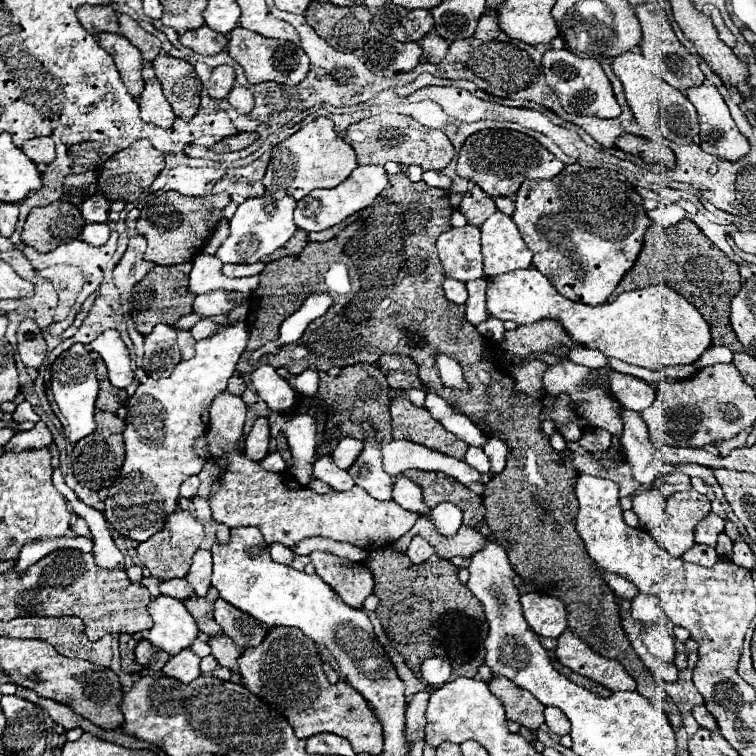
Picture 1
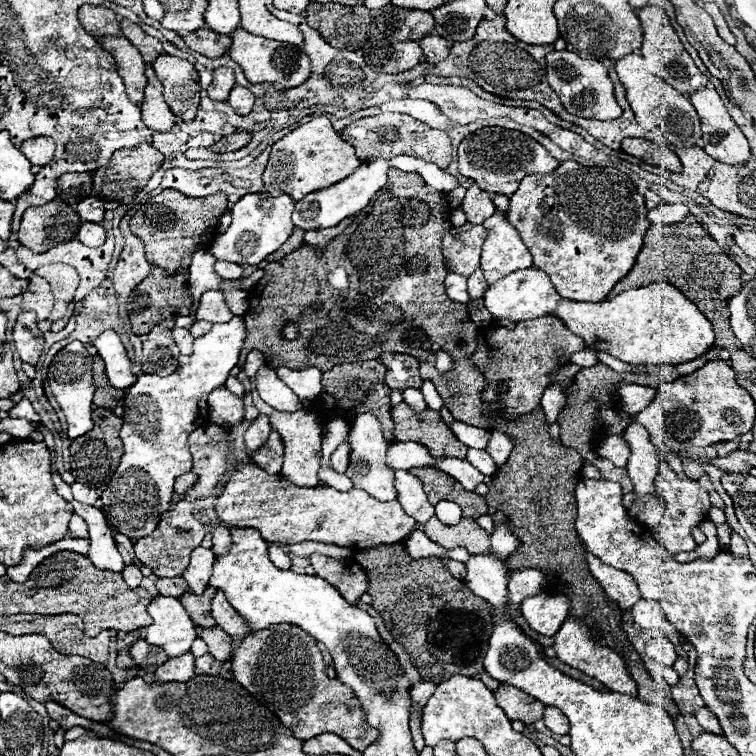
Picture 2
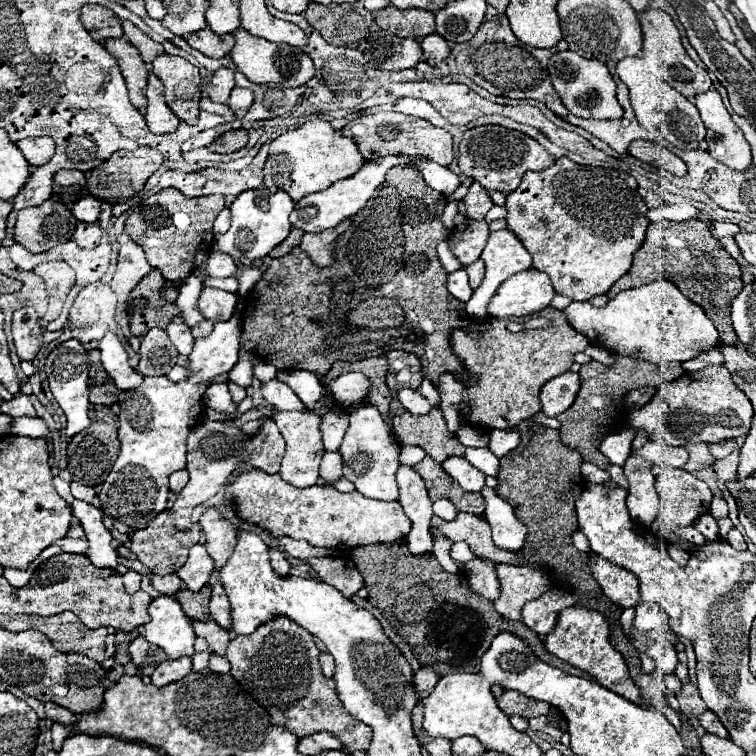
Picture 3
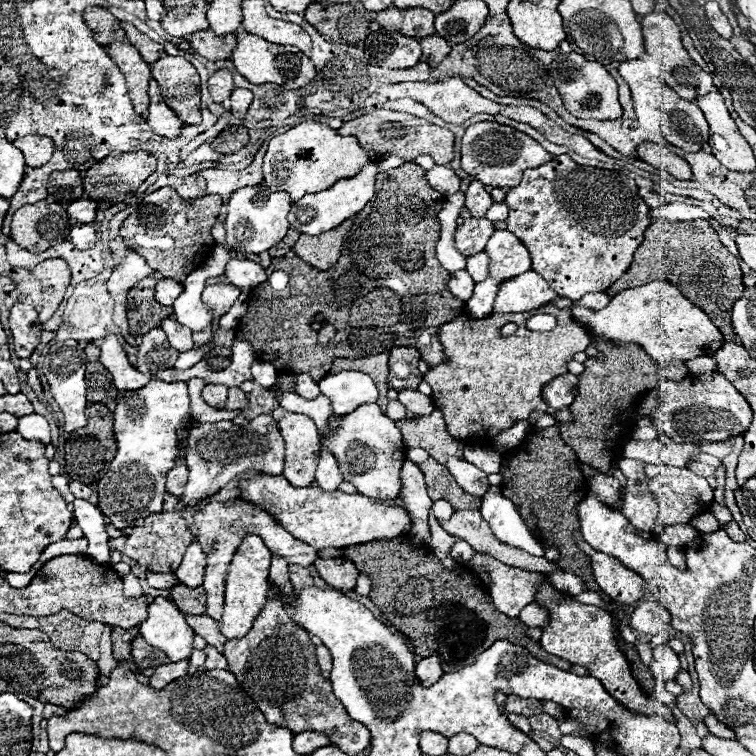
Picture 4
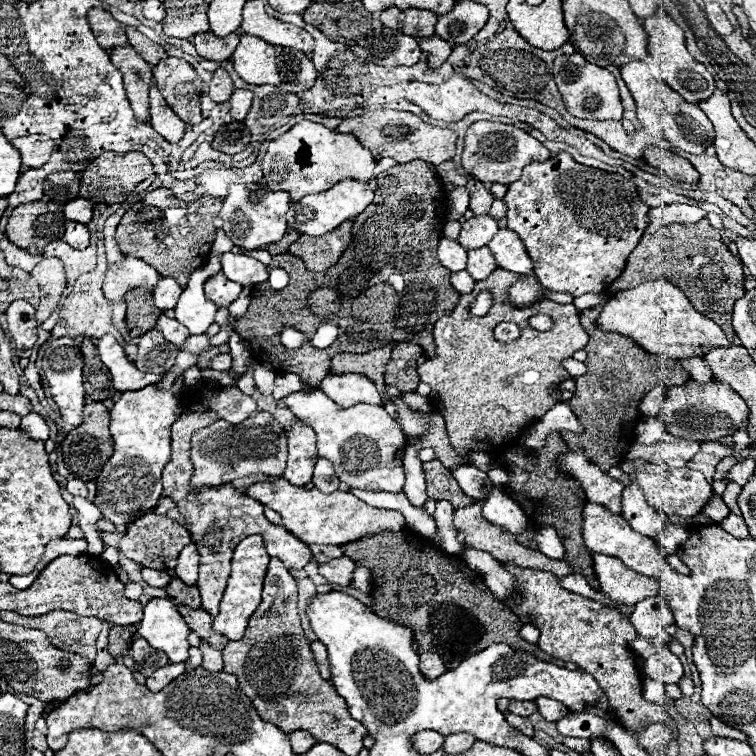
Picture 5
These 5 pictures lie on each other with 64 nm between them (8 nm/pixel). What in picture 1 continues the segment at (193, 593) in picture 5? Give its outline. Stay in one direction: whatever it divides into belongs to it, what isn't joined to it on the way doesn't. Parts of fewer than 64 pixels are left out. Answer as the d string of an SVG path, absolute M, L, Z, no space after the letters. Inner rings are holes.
M210 588L208 596L204 598L198 598L198 596L192 596L184 602L184 606L188 608L188 612L194 616L200 632L208 634L208 636L220 636L222 634L222 628L212 620L212 612L214 612L214 602L218 600L218 592L216 588Z

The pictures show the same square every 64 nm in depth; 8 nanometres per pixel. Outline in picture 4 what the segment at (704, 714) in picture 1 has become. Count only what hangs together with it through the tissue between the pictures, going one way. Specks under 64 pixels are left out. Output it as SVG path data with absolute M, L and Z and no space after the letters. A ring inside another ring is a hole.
M708 714L708 716L704 718L704 724L706 724L706 728L710 730L710 734L714 734L714 736L718 736L718 738L728 738L728 740L736 738L734 732L732 732L730 728L726 728L722 722L718 722L714 714Z

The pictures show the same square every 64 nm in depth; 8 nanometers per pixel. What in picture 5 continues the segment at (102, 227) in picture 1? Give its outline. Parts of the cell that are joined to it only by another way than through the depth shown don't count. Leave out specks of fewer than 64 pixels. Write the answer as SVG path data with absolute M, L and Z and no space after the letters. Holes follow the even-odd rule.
M68 222L68 224L66 224L64 240L66 240L72 248L88 248L88 246L90 246L90 232L88 232L86 224Z

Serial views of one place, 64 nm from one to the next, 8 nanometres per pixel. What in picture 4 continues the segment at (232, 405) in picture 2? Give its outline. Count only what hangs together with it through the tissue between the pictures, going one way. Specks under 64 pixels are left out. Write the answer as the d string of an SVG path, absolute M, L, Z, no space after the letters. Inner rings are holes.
M206 384L202 390L202 398L212 406L212 408L224 408L228 400L228 388L222 384Z

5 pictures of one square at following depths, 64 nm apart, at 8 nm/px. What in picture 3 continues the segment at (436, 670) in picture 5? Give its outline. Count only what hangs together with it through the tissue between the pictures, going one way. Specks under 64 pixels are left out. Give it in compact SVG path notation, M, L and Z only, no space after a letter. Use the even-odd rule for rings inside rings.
M420 668L414 676L414 688L416 688L416 694L418 698L424 698L428 696L428 692L432 692L432 688L436 686L438 682L438 674L434 668Z

